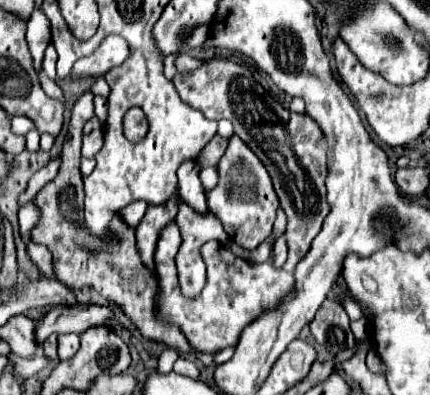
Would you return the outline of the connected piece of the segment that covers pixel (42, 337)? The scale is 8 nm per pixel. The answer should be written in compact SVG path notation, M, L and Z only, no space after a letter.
M58 305L46 311L40 321L36 321L34 341L40 347L50 335L62 335L62 333L82 335L82 331L86 331L86 327L94 327L94 323L106 325L110 317L112 311L100 305L76 305L76 307Z

